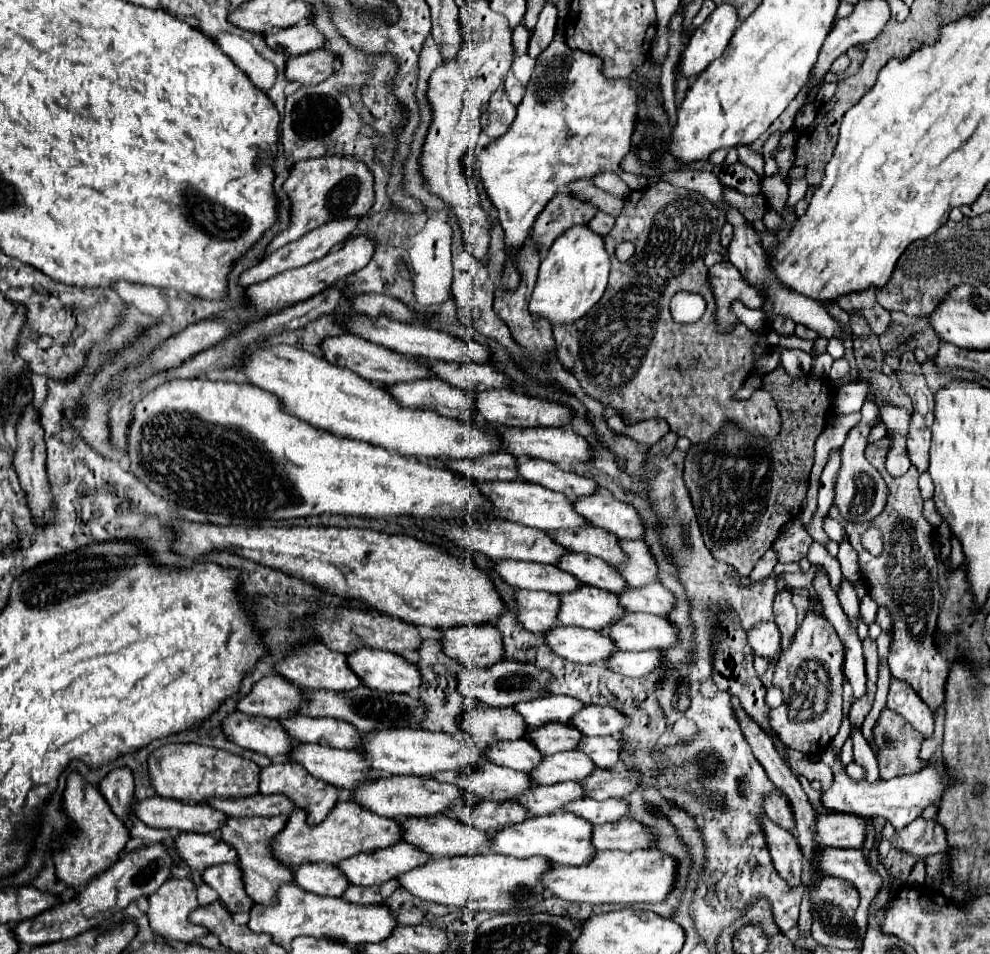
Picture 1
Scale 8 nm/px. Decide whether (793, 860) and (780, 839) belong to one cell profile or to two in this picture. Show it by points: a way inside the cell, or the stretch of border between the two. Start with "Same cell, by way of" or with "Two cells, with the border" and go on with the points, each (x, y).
Same cell, by way of (792, 842)

